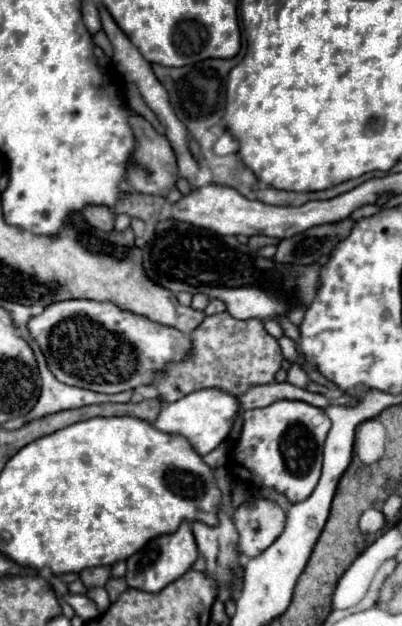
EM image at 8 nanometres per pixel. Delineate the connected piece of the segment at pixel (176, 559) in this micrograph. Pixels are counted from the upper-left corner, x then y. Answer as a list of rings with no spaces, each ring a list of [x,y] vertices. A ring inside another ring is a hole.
[[[182,522],[174,534],[158,536],[158,538],[150,540],[146,544],[146,548],[142,548],[134,556],[130,556],[126,560],[126,576],[124,578],[130,588],[144,590],[144,592],[160,592],[170,582],[174,582],[184,572],[188,572],[196,558],[198,558],[198,548],[196,548],[196,540],[190,530],[190,522]]]

